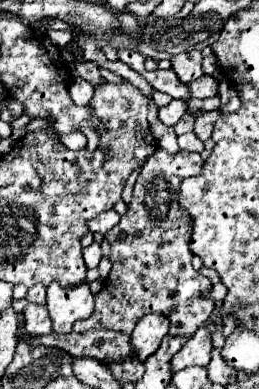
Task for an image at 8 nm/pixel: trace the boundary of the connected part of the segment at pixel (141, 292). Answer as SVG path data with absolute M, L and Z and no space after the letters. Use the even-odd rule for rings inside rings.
M156 149L156 153L146 161L134 185L128 211L106 235L106 241L112 247L112 271L104 281L104 289L96 295L92 317L74 323L76 333L112 329L130 335L140 313L156 311L156 307L170 317L170 335L190 335L206 323L214 311L214 301L210 297L212 283L208 277L202 277L192 269L192 251L188 247L192 223L178 203L178 187L182 179L198 175L202 163L204 161L198 153L180 151L178 155L170 155L164 149ZM120 233L124 233L124 239L118 237Z

